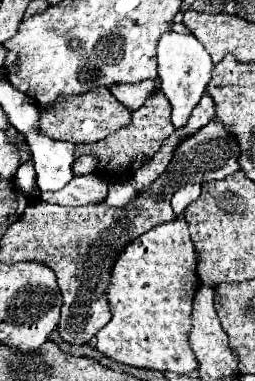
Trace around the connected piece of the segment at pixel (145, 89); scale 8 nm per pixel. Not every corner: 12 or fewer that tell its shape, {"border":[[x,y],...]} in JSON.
{"border":[[155,80],[113,84],[109,92],[133,112],[151,96]]}

